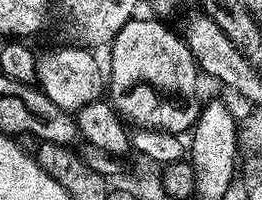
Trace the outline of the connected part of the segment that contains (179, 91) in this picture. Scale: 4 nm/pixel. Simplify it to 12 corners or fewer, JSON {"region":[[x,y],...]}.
{"region":[[132,19],[111,42],[111,106],[186,134],[200,68],[182,36]]}

